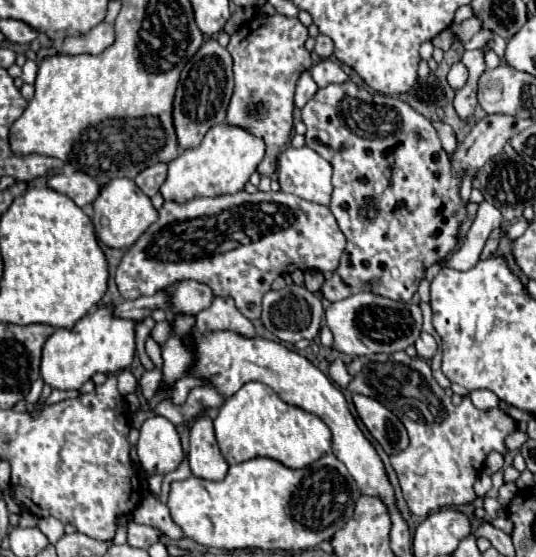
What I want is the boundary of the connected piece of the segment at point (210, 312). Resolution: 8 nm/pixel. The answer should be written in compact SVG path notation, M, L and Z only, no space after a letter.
M215 297L213 303L195 315L195 327L197 333L205 335L217 329L229 329L235 333L241 333L245 337L253 337L255 329L253 323L237 309L235 301L231 297Z

